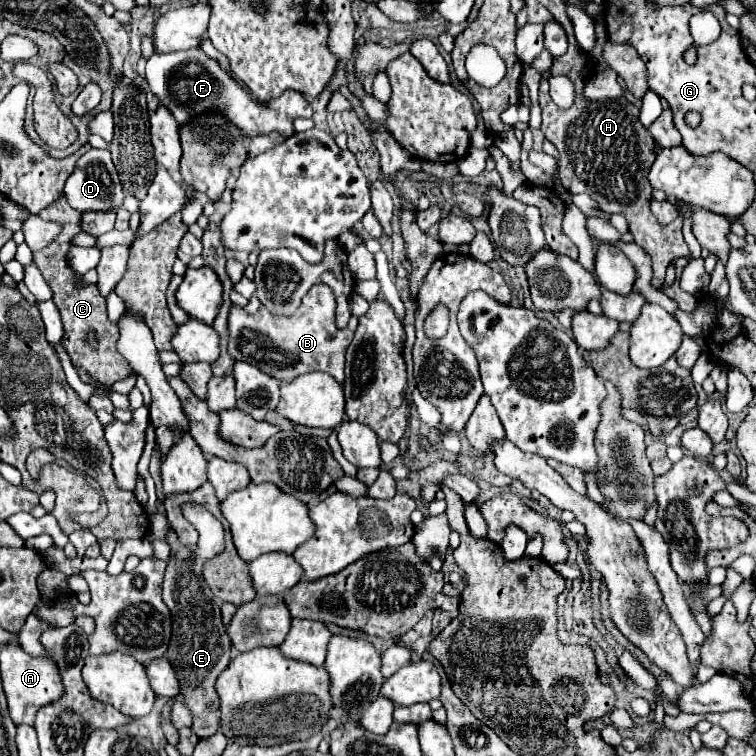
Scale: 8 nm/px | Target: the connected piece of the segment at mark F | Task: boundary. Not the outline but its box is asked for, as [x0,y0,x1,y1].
[147,48,313,138]

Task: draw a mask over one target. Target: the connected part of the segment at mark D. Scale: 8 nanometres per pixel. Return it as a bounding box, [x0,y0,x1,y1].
[65,148,123,212]

